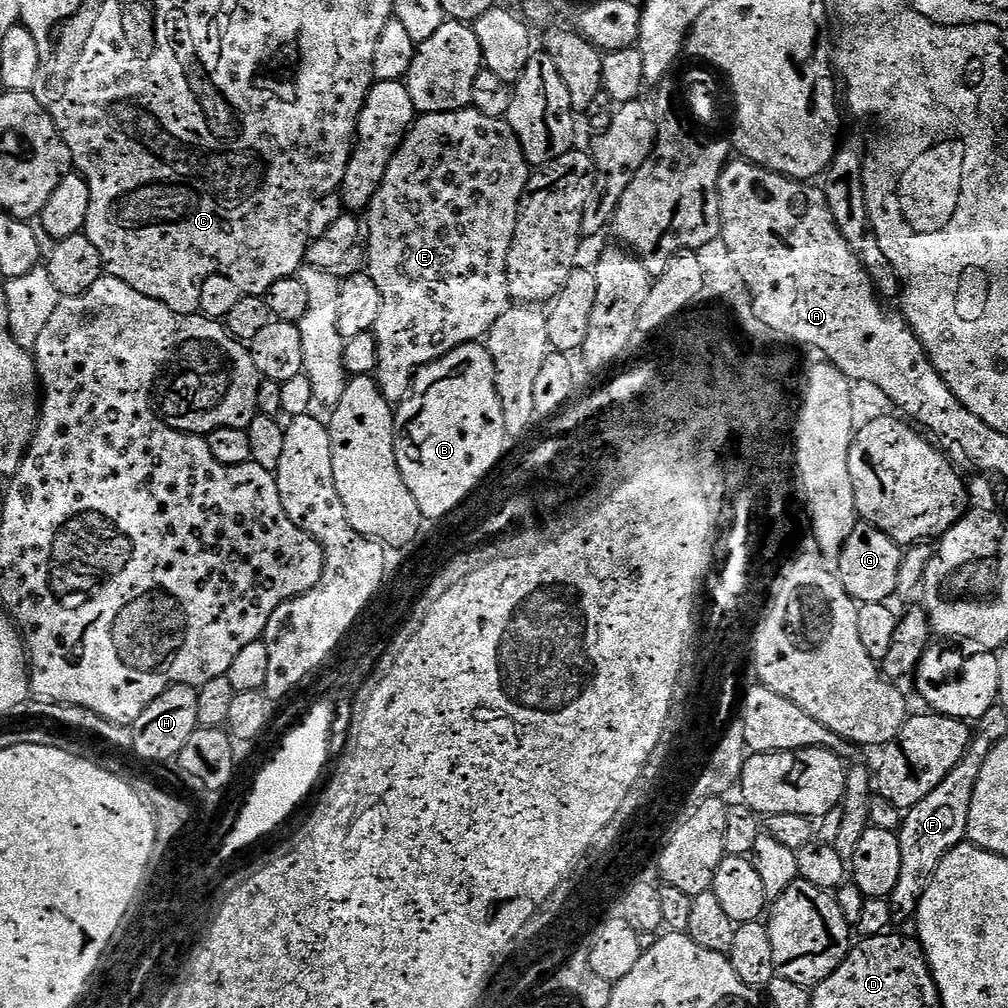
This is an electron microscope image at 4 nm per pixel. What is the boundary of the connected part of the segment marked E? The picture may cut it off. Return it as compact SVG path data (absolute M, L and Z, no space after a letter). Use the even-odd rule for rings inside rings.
M471 106L459 108L457 112L425 112L409 128L400 149L394 154L386 172L386 178L380 183L376 197L366 210L366 244L368 240L368 276L378 286L378 294L382 294L382 314L378 314L375 326L376 341L378 342L378 362L374 379L379 384L382 394L389 404L399 406L412 390L412 382L417 372L435 360L442 359L463 344L474 344L483 341L488 331L506 314L510 306L508 294L508 255L512 239L516 233L516 220L520 217L520 202L524 191L528 188L530 165L524 157L522 146L508 125L507 119L490 118Z

